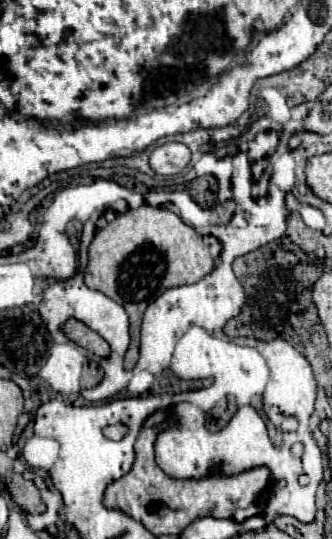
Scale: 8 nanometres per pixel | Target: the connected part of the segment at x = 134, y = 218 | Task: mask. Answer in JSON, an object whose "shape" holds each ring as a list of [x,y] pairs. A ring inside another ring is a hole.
{"shape":[[[140,206],[116,216],[114,222],[106,224],[96,232],[88,248],[88,266],[84,272],[84,284],[92,290],[104,292],[114,302],[122,304],[130,316],[130,346],[124,356],[124,368],[132,370],[138,360],[140,342],[140,320],[150,302],[168,288],[194,284],[202,280],[212,268],[222,246],[212,235],[198,236],[192,226],[184,224],[174,212],[166,208]],[[188,276],[188,280],[186,280]]]}

